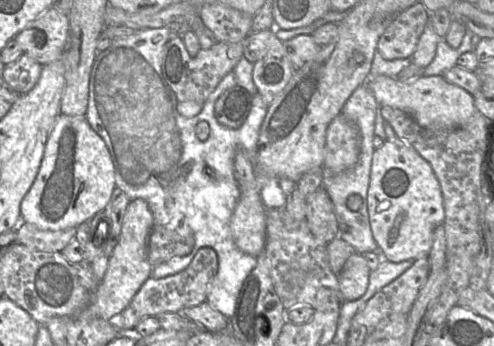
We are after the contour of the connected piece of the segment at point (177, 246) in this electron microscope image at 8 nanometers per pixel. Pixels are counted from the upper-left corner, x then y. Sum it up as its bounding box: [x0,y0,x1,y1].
[148,220,195,266]

